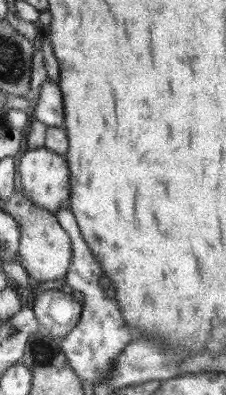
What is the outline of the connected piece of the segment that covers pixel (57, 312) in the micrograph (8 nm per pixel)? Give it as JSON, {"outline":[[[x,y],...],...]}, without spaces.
{"outline":[[[46,289],[34,298],[35,317],[57,339],[70,334],[78,325],[80,311],[83,311],[80,302],[73,298],[68,289]]]}

